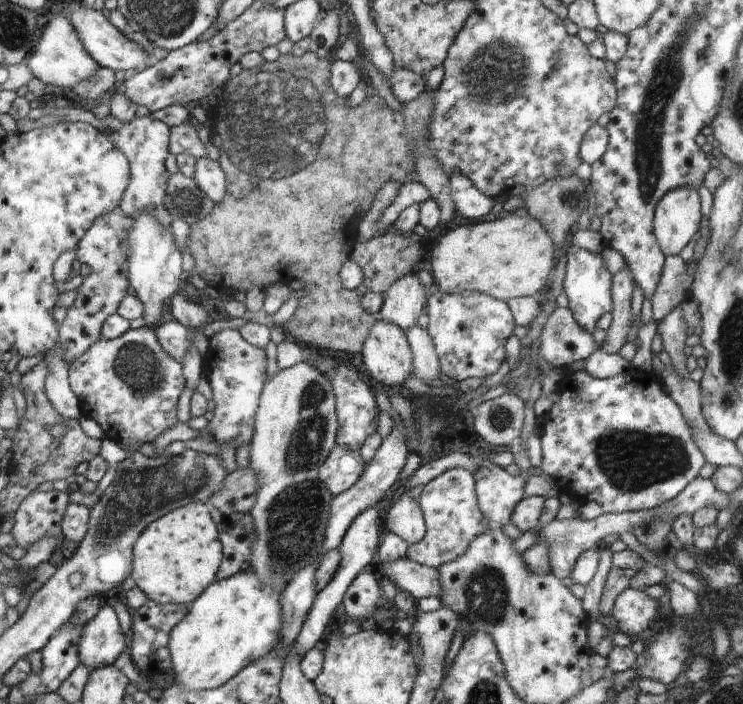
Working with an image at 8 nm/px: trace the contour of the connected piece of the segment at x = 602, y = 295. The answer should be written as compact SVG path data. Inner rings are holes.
M570 247L566 252L567 273L563 282L564 294L568 298L567 307L573 312L577 323L590 334L595 324L612 309L611 288L613 276L606 268L601 253L593 253L585 248Z

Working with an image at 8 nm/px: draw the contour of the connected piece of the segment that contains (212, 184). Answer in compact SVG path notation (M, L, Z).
M208 156L197 159L193 179L215 207L226 196L227 184L224 171L218 162L212 161Z

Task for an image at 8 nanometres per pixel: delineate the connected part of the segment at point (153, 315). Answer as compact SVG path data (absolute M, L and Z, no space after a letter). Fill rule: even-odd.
M141 212L133 218L133 225L128 234L127 245L131 248L131 255L127 262L127 271L129 284L134 288L136 296L143 304L143 318L145 322L144 328L154 329L158 326L158 322L162 318L162 306L169 298L176 294L176 290L183 286L185 282L185 273L182 271L182 255L176 248L174 236L170 228L166 229L155 218L147 212Z

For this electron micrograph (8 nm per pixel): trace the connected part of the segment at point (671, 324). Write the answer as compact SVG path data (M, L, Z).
M676 305L657 325L657 334L662 340L663 349L670 356L672 369L681 375L689 377L686 370L686 355L684 354L687 325L682 315L682 308Z

